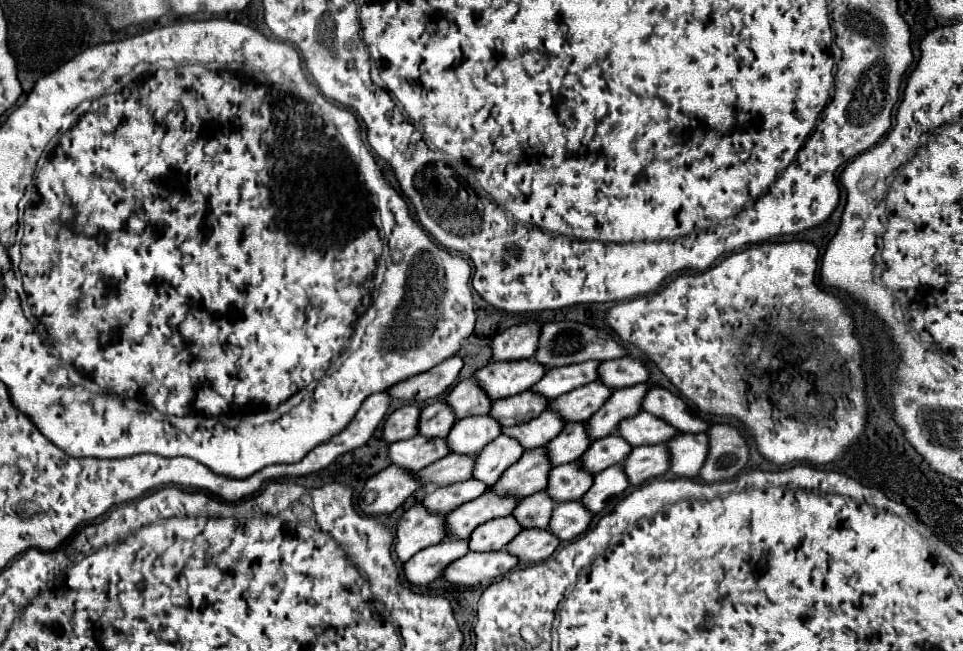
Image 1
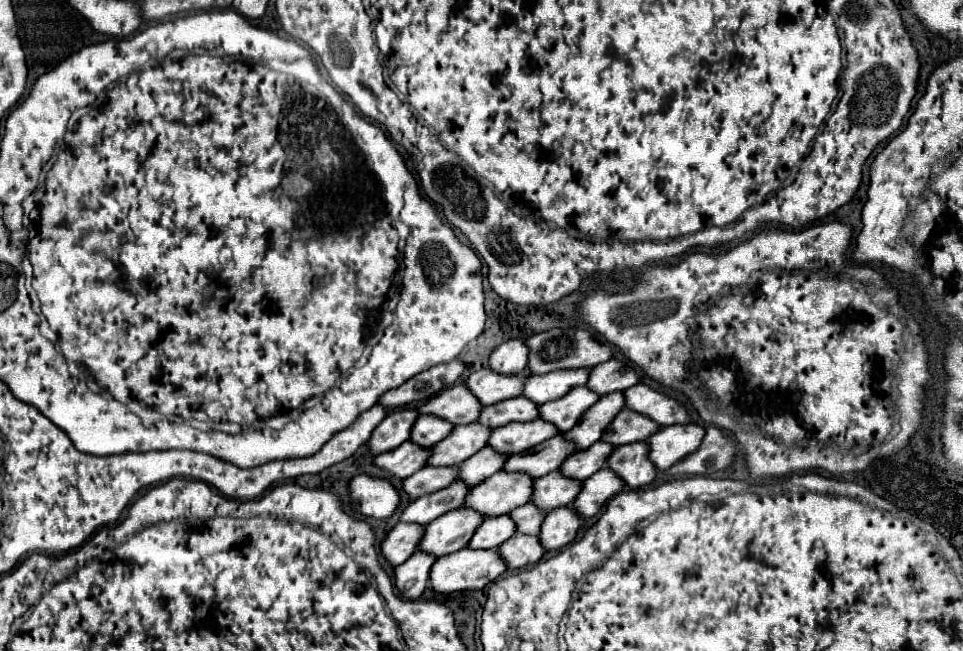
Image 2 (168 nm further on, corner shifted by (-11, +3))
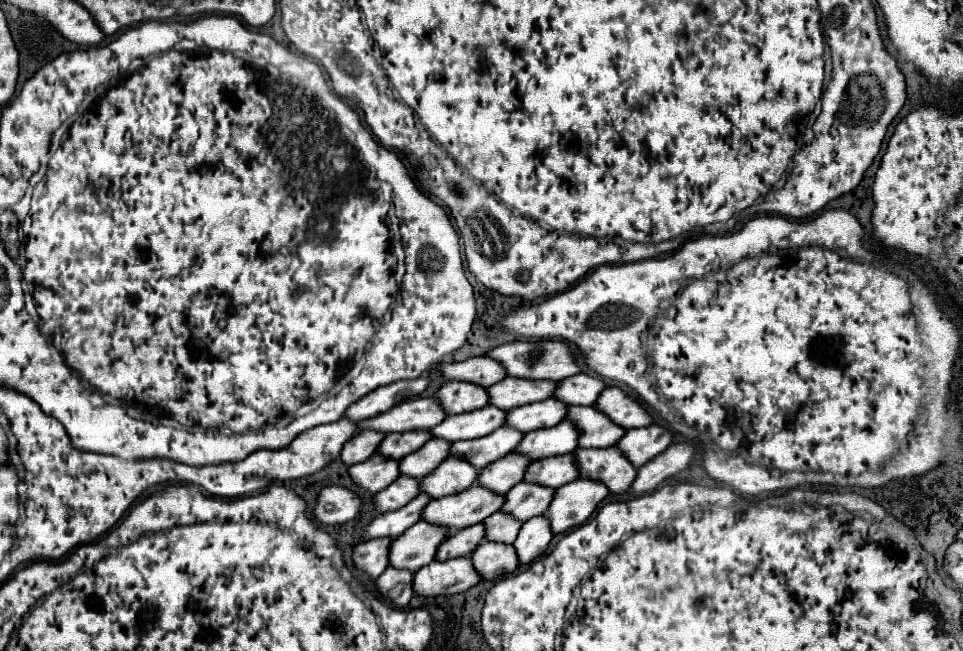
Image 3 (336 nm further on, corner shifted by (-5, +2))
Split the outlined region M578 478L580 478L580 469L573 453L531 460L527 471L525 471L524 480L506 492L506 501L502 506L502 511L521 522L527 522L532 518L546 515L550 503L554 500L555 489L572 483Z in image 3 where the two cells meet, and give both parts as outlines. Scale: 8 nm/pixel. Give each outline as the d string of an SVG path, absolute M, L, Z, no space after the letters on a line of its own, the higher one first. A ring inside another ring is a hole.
M573 453L531 460L524 481L558 489L580 478L580 469Z
M523 480L506 492L502 511L512 515L516 520L527 522L532 518L546 515L554 495L555 489Z

